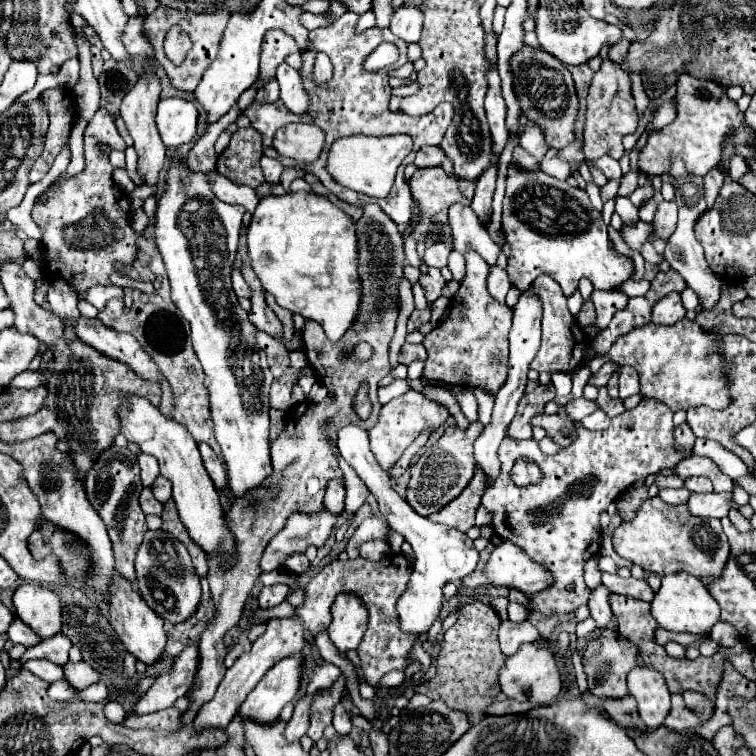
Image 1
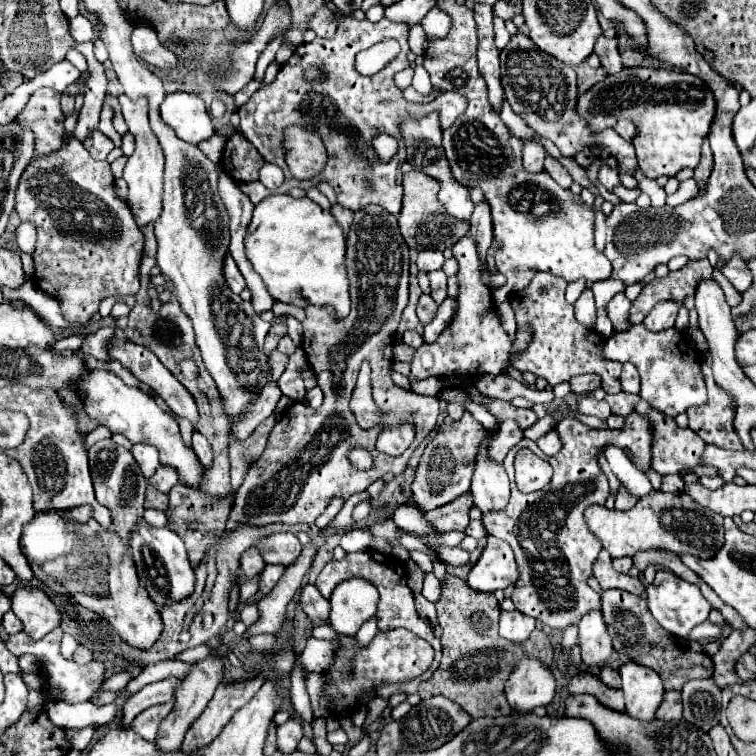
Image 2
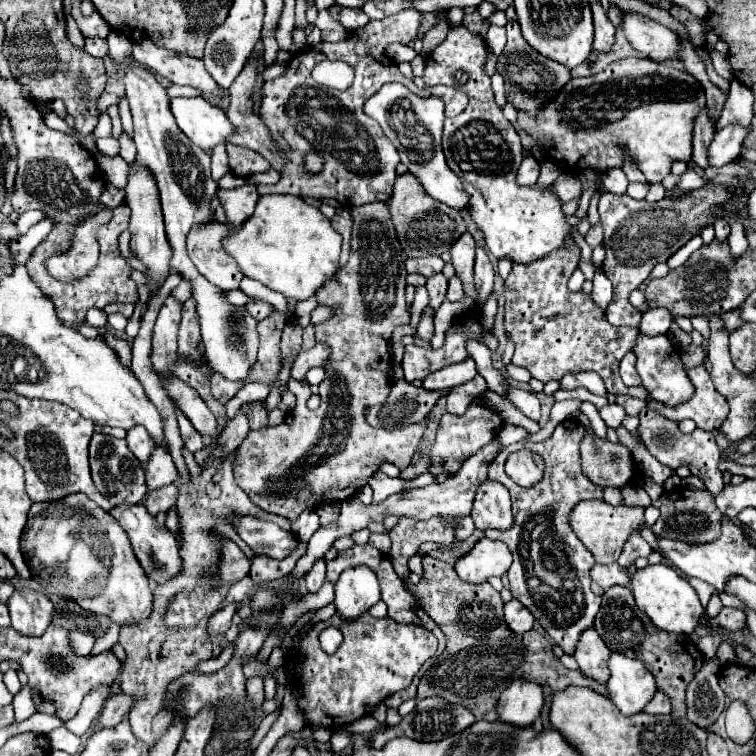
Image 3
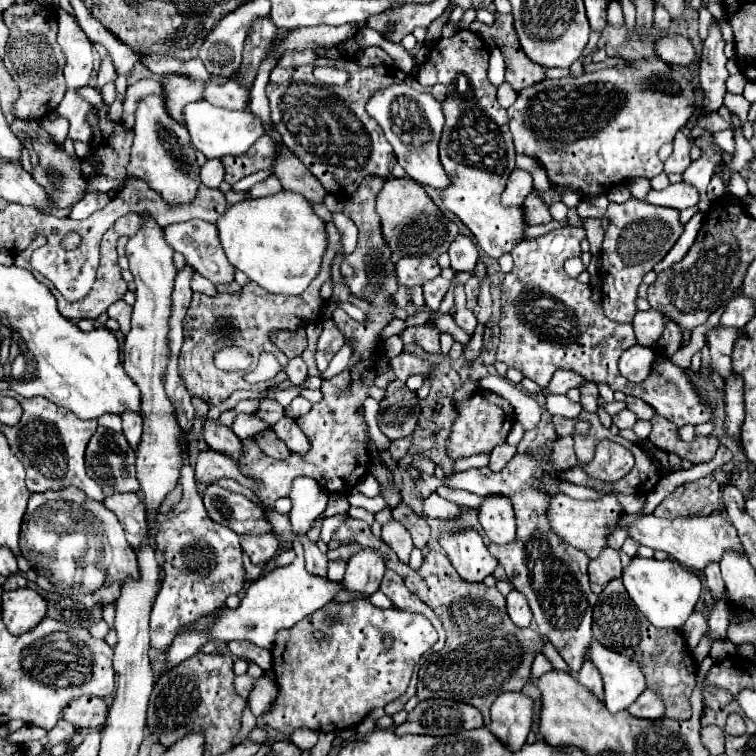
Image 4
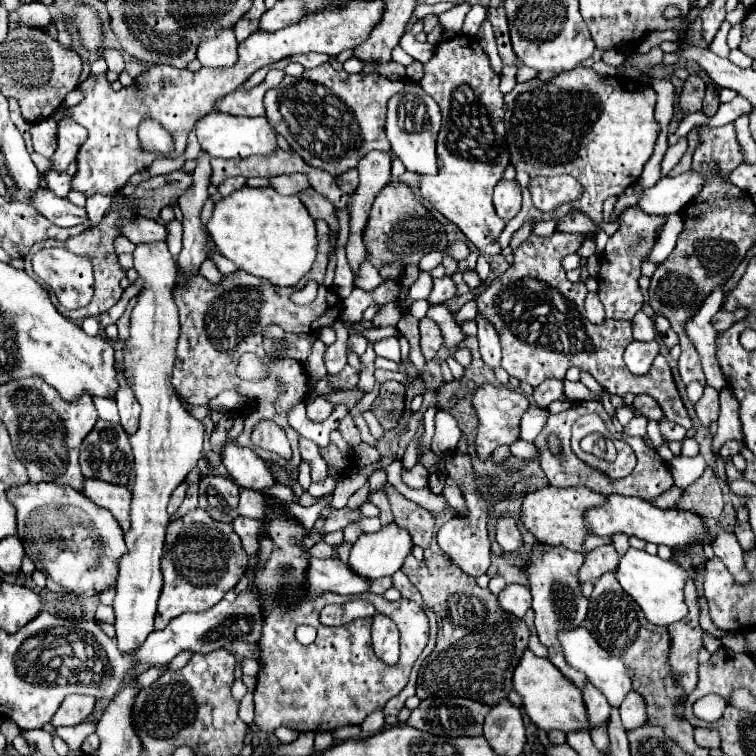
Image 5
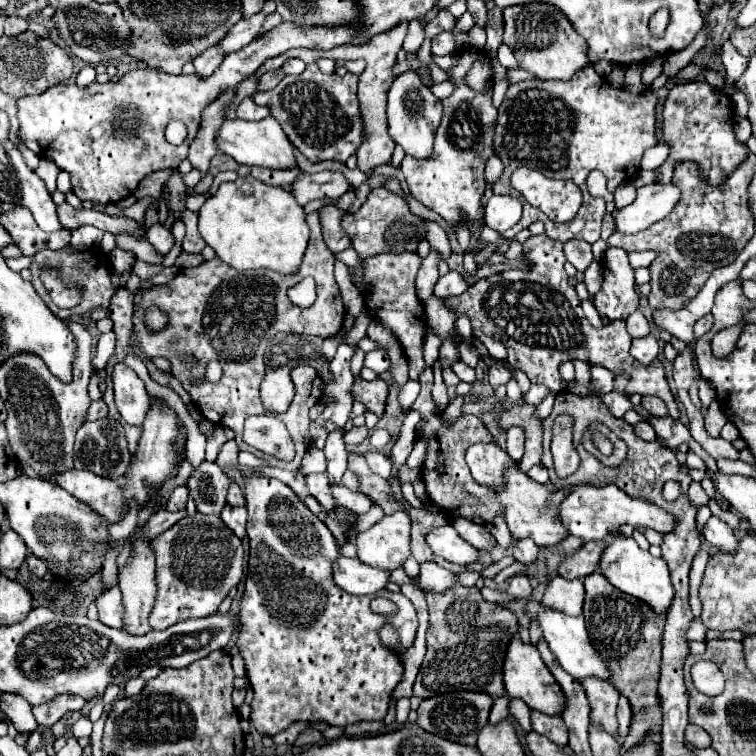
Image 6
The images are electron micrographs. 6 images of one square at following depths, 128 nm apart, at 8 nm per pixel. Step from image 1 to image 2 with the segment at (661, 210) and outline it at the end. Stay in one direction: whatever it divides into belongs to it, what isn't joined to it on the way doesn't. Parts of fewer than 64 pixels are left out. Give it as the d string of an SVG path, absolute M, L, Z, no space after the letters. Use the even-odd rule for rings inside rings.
M694 178L684 180L684 182L680 182L680 188L678 188L672 196L668 196L666 204L668 204L668 206L678 206L678 204L690 200L692 196L696 196L698 192L700 192L700 186L698 186L698 182L696 182Z

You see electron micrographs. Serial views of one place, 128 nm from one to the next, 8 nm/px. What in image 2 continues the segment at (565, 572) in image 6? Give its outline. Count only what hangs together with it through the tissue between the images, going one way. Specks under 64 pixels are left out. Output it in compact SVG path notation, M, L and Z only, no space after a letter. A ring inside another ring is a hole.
M606 550L600 552L600 556L598 556L596 564L594 564L594 576L596 576L598 584L602 586L602 590L620 588L620 590L626 590L630 594L642 594L644 592L644 584L638 578L614 570L612 560L610 560Z

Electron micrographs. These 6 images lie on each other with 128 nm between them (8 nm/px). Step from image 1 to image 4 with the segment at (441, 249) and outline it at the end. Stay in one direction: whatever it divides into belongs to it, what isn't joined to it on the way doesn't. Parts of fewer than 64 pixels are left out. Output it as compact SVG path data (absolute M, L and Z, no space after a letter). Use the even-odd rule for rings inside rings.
M400 258L396 262L396 278L398 284L406 288L422 286L424 282L436 278L440 274L440 266L434 258L420 258L420 260L406 260Z

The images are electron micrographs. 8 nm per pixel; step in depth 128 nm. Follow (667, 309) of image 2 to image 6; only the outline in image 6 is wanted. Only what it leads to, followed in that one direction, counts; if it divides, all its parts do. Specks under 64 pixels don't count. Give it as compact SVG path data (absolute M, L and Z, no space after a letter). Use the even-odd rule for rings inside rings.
M640 310L632 312L626 320L626 328L628 328L628 334L632 338L642 338L642 336L648 336L650 334L650 322L644 318L644 314Z

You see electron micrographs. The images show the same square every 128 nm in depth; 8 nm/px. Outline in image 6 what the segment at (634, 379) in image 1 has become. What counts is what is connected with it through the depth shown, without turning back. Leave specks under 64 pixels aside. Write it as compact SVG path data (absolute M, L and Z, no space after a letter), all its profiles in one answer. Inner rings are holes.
M648 334L648 336L644 336L644 338L636 338L636 340L632 340L632 348L630 348L630 354L636 358L636 360L640 360L642 364L648 364L648 362L652 362L656 356L658 356L658 340L652 336L652 334Z

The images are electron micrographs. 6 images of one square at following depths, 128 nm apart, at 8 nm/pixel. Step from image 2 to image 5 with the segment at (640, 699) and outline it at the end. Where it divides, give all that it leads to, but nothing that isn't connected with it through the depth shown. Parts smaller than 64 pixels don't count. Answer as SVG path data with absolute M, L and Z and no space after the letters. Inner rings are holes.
M576 626L576 628L564 628L558 632L558 640L562 646L562 654L564 660L568 662L568 666L580 670L582 674L586 674L586 678L596 684L596 688L600 688L600 692L608 698L608 702L612 706L620 706L620 702L624 700L624 696L632 690L630 686L630 674L626 670L626 666L622 664L620 658L610 656L606 650L602 650L598 646L598 642L592 638L592 634L584 628L584 626Z

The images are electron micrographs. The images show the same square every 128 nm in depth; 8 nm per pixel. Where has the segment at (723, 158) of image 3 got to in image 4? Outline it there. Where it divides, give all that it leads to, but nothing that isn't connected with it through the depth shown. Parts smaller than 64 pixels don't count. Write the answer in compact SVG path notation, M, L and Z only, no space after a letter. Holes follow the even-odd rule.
M716 146L712 148L706 148L704 154L694 160L682 174L682 182L686 182L688 186L694 186L700 194L700 210L708 210L710 206L710 198L706 194L706 188L708 188L708 182L714 174L714 166L720 164L722 158L720 158L720 150Z

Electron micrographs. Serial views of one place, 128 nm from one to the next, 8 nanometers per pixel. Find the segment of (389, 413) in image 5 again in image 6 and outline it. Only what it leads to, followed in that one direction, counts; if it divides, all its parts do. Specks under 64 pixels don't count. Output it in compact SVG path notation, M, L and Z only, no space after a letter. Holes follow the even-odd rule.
M358 380L352 384L352 396L354 400L362 402L366 406L366 410L374 412L374 414L382 414L384 412L384 402L388 396L388 386L384 380L374 380L374 382L366 382L366 380Z

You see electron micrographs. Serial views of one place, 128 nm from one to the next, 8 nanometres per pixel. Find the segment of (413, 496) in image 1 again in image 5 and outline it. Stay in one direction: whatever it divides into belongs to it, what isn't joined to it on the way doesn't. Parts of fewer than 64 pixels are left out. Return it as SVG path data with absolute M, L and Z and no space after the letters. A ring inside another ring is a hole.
M484 384L476 390L472 404L474 404L474 408L478 412L478 420L480 420L478 434L476 434L476 454L482 460L486 460L494 448L498 448L502 444L512 444L520 438L520 420L530 406L528 398L524 398L520 392L516 392L508 386Z

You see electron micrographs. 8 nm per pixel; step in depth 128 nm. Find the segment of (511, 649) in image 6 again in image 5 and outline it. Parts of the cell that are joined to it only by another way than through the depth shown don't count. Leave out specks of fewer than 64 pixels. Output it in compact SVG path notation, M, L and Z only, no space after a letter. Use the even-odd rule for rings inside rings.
M524 650L524 656L520 658L520 664L516 666L516 672L512 676L512 684L522 698L522 708L538 728L546 732L548 730L570 732L578 728L588 728L586 708L580 690L570 680L566 680L548 658L538 658L534 652Z

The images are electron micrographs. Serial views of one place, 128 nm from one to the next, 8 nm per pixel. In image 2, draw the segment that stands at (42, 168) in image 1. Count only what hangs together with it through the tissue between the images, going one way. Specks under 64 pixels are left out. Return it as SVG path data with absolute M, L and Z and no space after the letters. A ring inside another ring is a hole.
M47 87L38 89L14 122L22 122L24 126L28 126L28 130L32 130L32 134L36 136L38 156L46 156L58 150L64 134L60 94Z

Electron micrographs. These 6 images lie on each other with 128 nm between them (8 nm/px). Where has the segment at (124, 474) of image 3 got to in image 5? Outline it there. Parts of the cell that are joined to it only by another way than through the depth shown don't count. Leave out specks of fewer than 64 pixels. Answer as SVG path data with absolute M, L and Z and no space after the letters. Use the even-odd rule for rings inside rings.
M98 420L92 432L80 444L80 466L86 478L96 478L112 484L128 484L134 470L134 456L128 434L120 424Z

